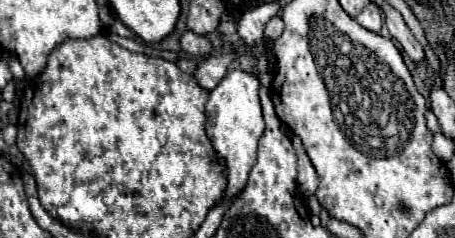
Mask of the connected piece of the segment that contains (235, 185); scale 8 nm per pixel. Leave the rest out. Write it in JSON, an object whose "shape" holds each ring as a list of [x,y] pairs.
{"shape":[[[235,69],[223,77],[223,81],[211,91],[207,101],[205,109],[207,137],[213,145],[215,159],[225,167],[225,177],[227,177],[227,187],[223,191],[221,201],[227,201],[243,191],[249,171],[257,159],[257,141],[265,129],[257,91],[259,91],[259,81],[253,75]]]}

